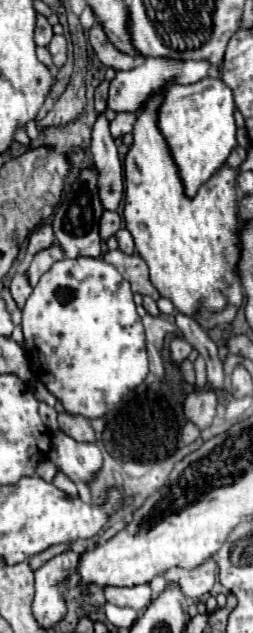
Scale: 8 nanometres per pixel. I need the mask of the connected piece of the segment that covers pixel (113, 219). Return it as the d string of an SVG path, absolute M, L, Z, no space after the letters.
M104 211L102 219L100 219L100 237L102 237L102 241L112 237L118 229L120 229L120 215L116 211Z

